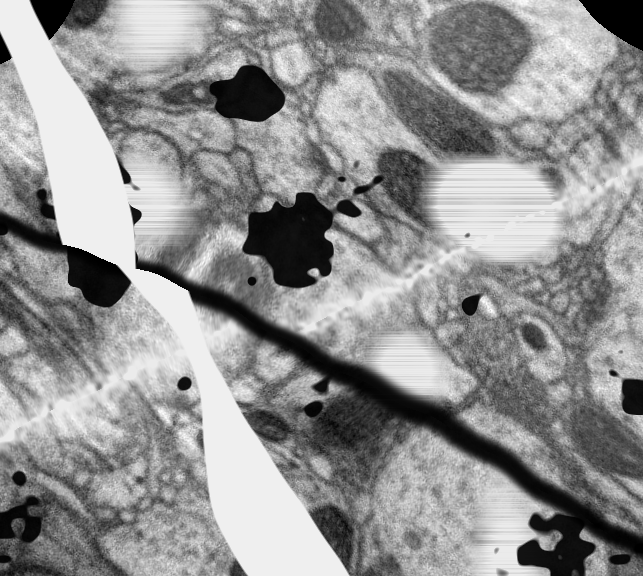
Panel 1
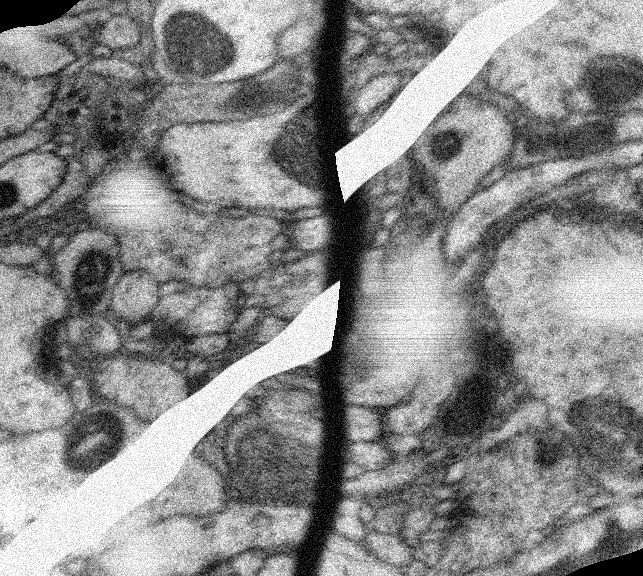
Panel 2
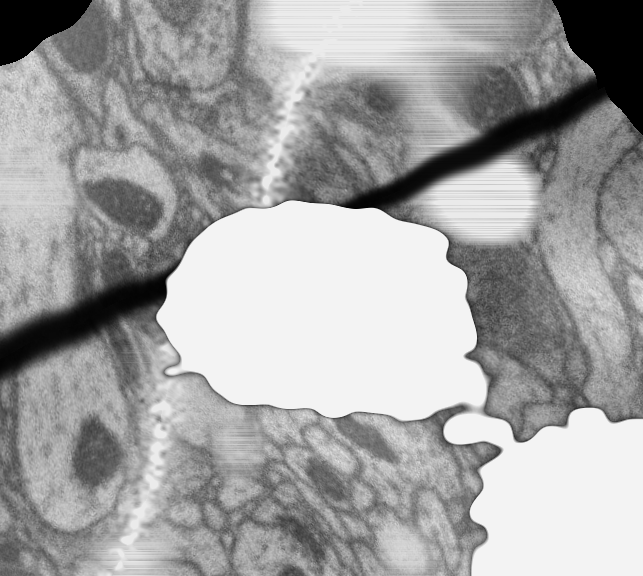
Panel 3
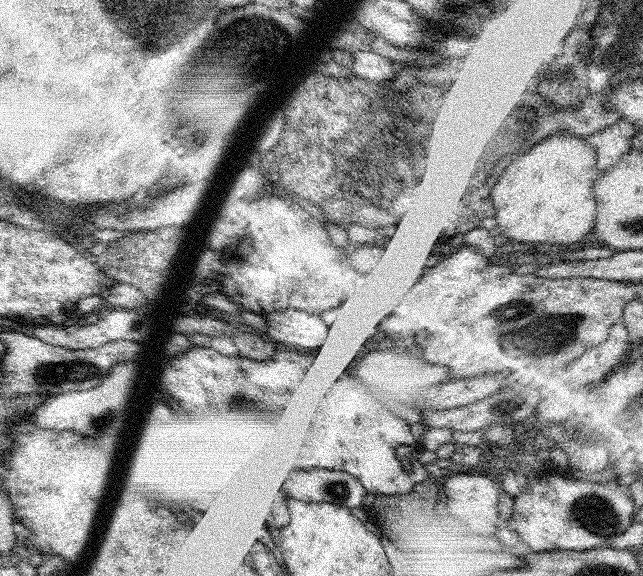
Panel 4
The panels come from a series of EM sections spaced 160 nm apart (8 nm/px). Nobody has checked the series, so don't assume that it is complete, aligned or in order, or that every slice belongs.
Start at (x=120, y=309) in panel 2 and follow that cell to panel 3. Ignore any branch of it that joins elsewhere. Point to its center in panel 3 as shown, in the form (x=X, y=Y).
(x=337, y=456)

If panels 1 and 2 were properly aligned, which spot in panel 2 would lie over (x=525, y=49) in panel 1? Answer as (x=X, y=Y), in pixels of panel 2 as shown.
(x=214, y=12)

